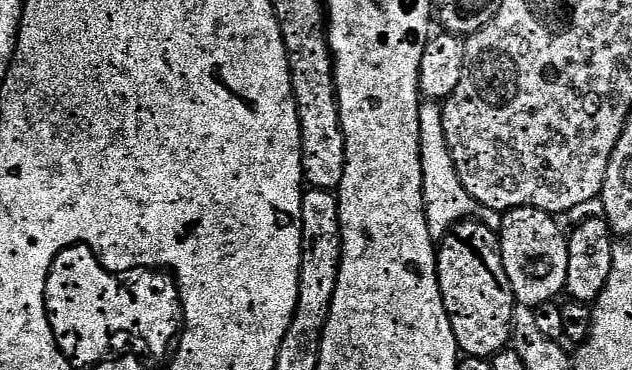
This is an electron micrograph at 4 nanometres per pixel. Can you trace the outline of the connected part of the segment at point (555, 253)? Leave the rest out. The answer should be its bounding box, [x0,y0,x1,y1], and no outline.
[500,207,568,307]

